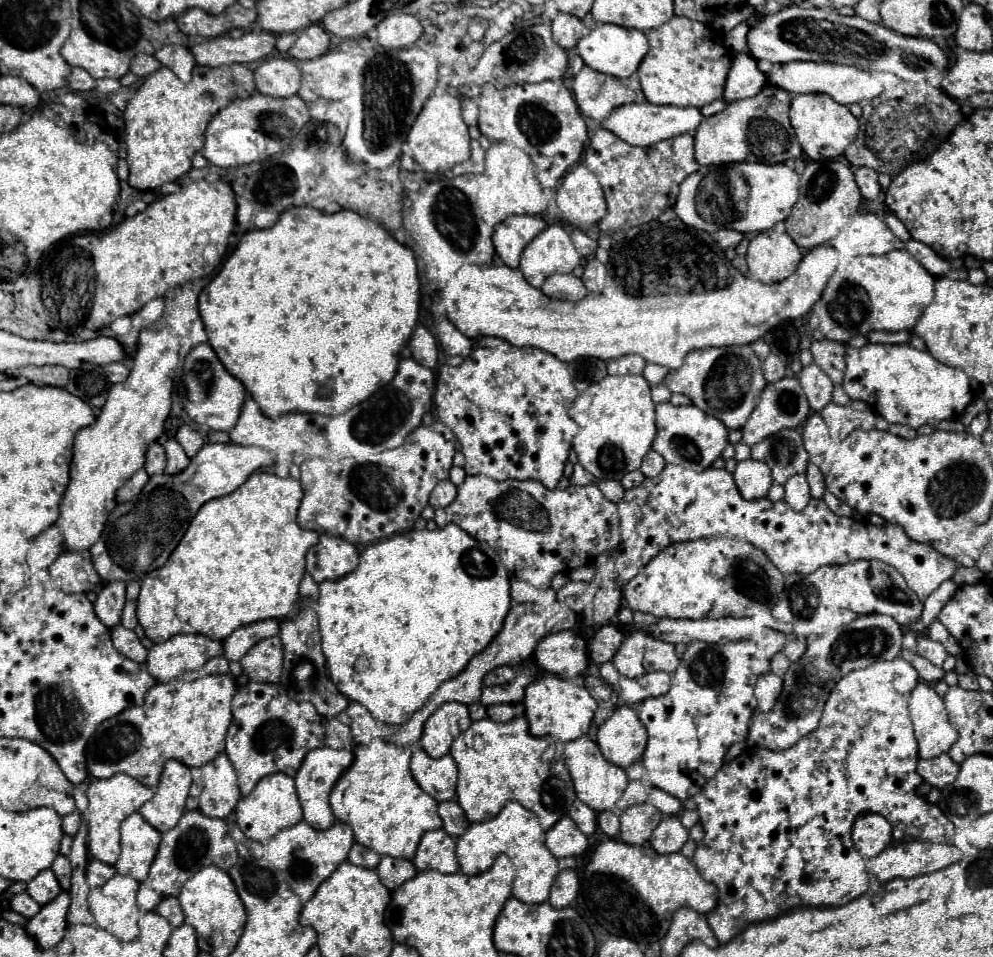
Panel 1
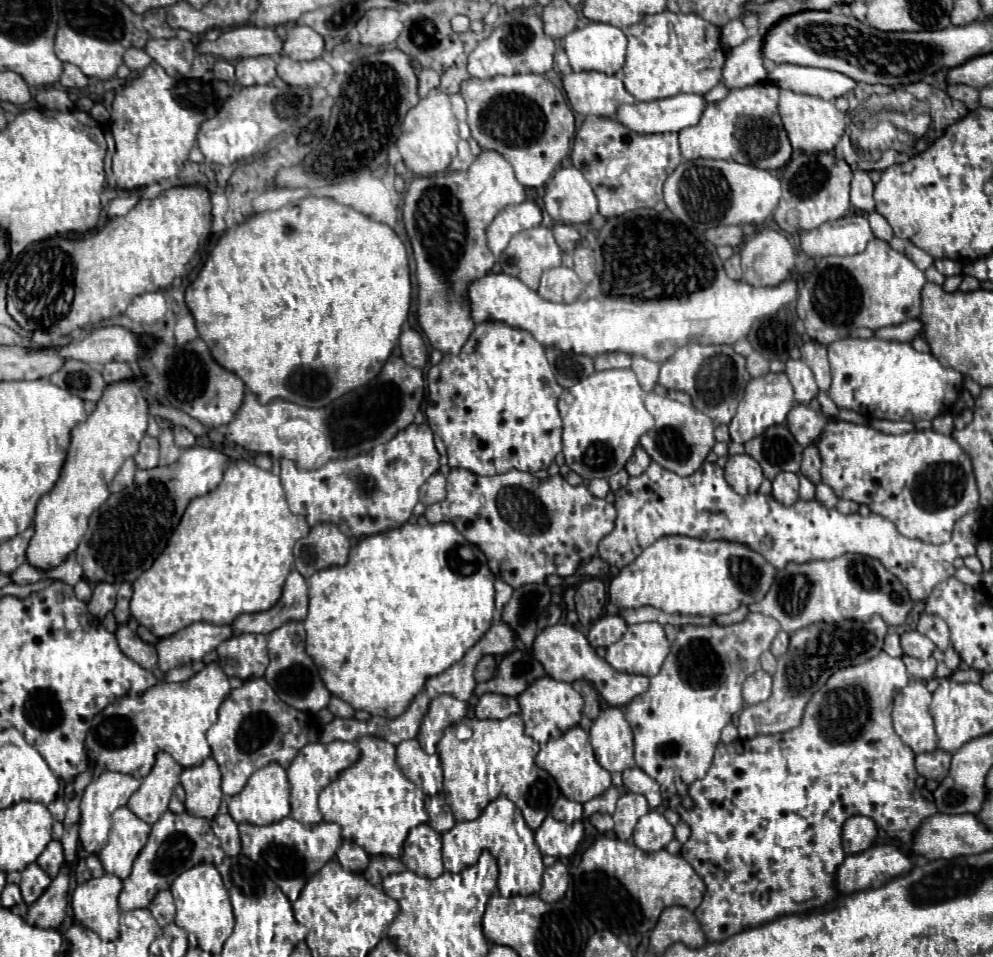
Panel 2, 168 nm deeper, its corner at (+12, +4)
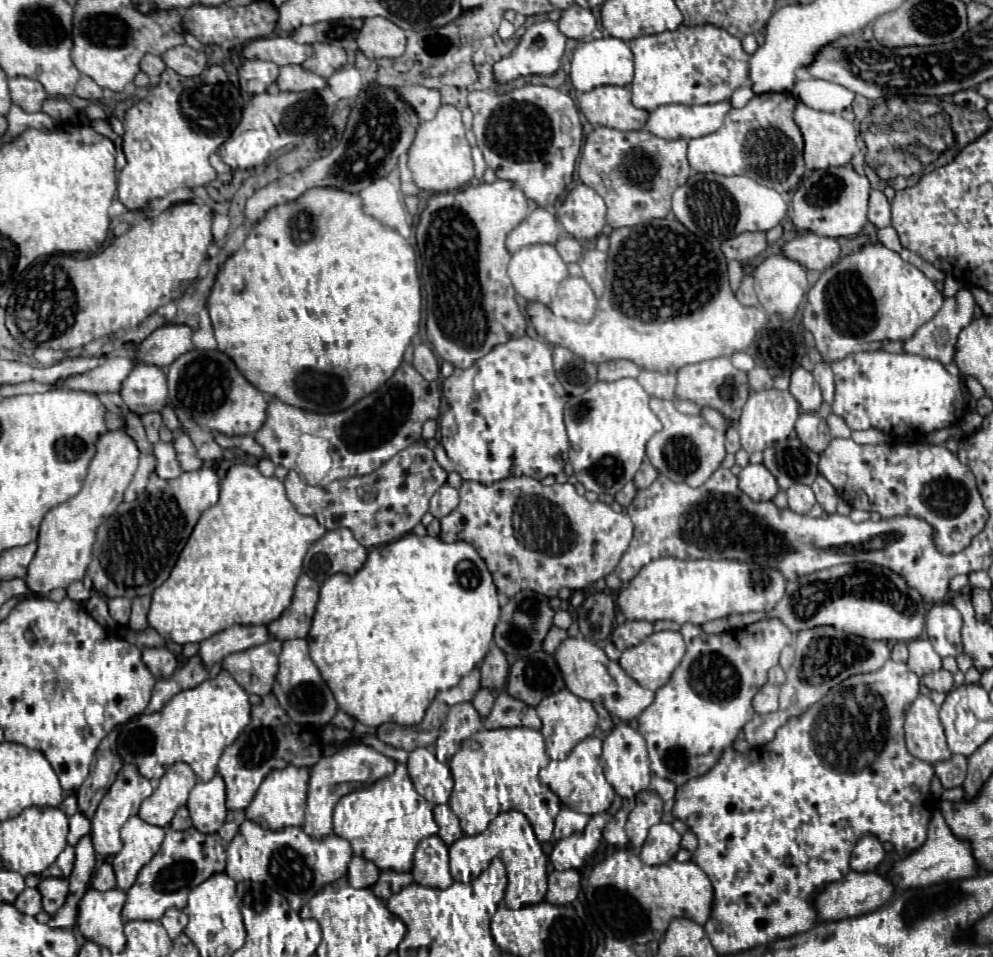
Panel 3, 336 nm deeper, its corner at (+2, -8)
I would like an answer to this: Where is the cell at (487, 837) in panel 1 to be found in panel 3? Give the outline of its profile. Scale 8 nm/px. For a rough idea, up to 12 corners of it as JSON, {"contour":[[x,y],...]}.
{"contour":[[520,811],[450,845],[454,881],[494,857],[508,871],[506,907],[542,903],[548,857]]}

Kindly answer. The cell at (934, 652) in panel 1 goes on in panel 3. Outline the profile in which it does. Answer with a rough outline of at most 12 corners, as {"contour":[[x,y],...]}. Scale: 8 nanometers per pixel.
{"contour":[[928,639],[908,643],[908,669],[938,671],[942,657]]}

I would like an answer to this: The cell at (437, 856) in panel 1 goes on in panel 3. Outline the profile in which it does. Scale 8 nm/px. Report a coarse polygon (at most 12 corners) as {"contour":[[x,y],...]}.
{"contour":[[438,835],[418,843],[412,875],[416,883],[452,885],[448,847]]}

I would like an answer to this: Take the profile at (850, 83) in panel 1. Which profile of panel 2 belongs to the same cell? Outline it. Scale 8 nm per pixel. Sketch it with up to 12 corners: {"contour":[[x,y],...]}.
{"contour":[[788,63],[768,79],[782,89],[824,101],[856,81],[842,73]]}

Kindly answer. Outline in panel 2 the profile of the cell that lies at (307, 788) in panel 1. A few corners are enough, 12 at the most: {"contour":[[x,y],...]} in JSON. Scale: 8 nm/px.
{"contour":[[308,743],[288,767],[290,817],[322,821],[320,791],[360,757],[356,743]]}

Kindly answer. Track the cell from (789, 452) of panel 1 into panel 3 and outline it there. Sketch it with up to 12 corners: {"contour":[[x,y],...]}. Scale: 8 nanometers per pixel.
{"contour":[[788,437],[764,451],[780,489],[812,485],[818,455]]}

